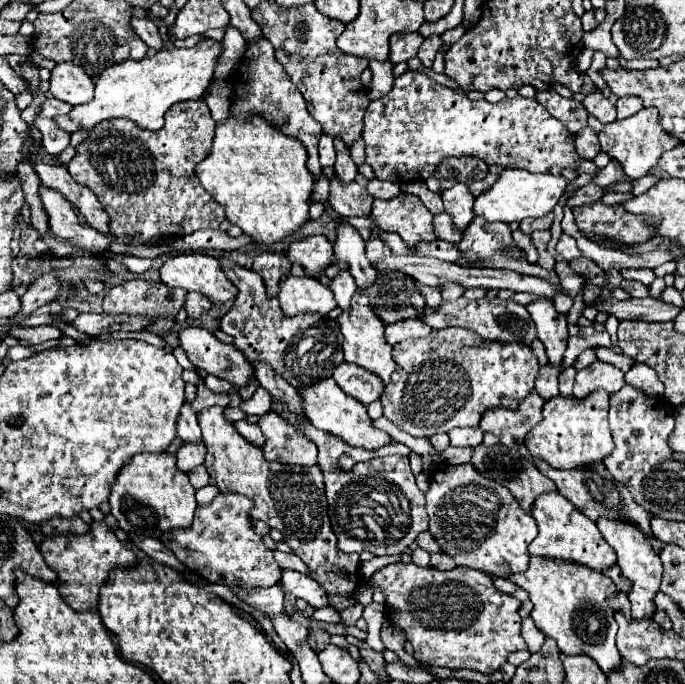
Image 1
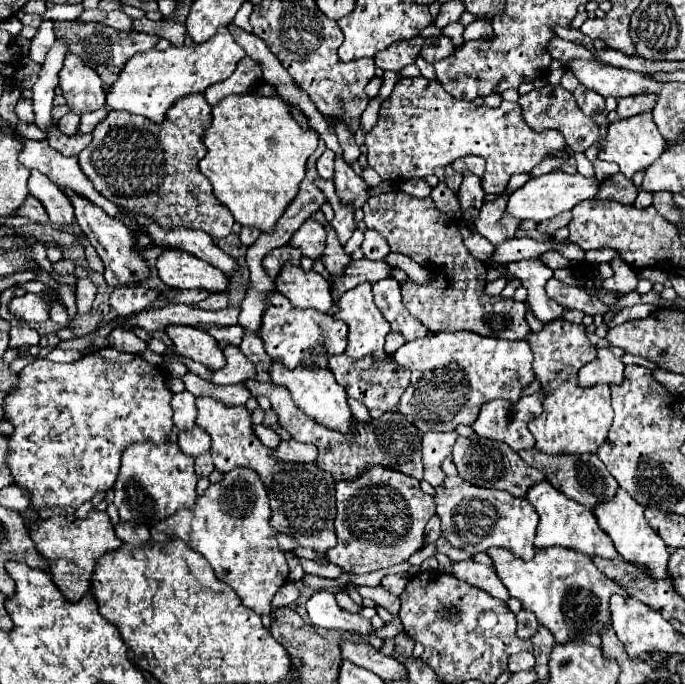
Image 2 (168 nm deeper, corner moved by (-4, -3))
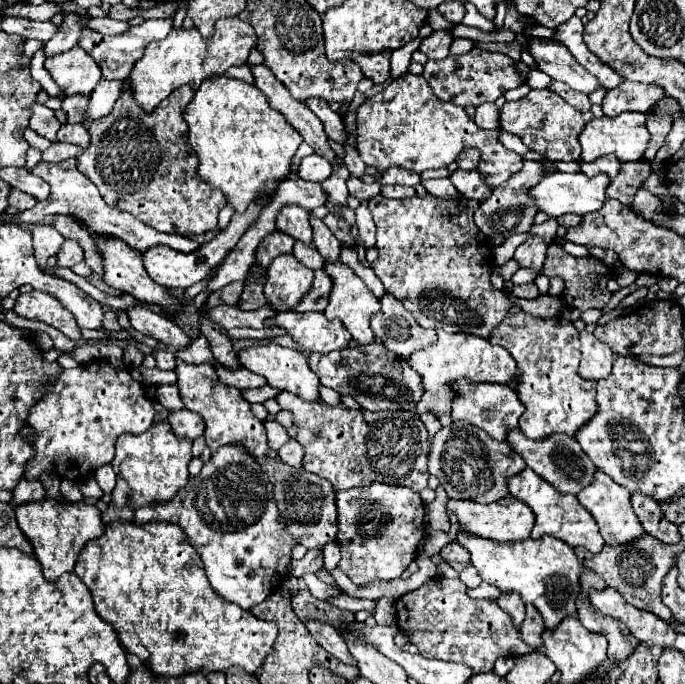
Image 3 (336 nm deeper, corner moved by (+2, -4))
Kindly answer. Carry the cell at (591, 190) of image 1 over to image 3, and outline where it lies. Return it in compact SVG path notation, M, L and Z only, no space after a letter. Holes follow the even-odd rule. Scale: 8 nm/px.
M645 159L623 163L617 177L607 187L607 197L619 199L623 205L631 205L635 191L649 177L649 171L651 171L651 165Z

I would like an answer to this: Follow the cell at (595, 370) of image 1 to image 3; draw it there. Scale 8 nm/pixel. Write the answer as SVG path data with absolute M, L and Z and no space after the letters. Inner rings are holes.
M581 331L581 365L579 375L583 379L605 379L611 375L613 369L613 351L609 345L603 345L595 335Z

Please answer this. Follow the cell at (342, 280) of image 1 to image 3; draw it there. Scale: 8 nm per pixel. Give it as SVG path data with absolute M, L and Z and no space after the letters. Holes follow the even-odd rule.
M309 215L309 219L313 225L313 243L315 243L317 251L325 257L325 261L335 261L341 251L339 239L331 233L331 229L321 219L317 219L313 215Z

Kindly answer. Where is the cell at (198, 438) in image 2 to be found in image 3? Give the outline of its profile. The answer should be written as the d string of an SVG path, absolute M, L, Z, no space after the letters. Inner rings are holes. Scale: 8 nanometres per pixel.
M187 409L169 413L169 425L177 439L195 441L195 439L203 437L203 433L205 433L203 419L199 419L199 415L195 415L193 411L187 411Z

